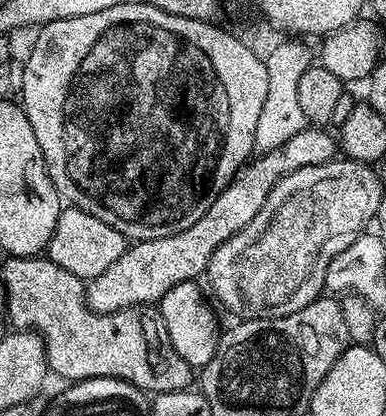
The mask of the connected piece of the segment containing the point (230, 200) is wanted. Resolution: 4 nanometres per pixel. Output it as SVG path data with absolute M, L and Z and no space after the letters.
M308 127L292 135L288 143L276 147L271 153L247 161L231 179L230 186L214 200L212 207L208 207L200 219L196 219L196 223L192 223L192 227L188 227L188 231L180 231L164 239L133 242L126 253L112 263L112 267L107 267L86 285L86 306L97 313L115 313L133 305L153 306L161 302L165 293L172 291L178 283L201 278L210 265L212 255L225 241L232 239L236 231L248 227L248 223L256 219L256 211L260 211L268 191L272 191L274 184L285 173L305 165L335 160L336 141L326 132L322 127Z

